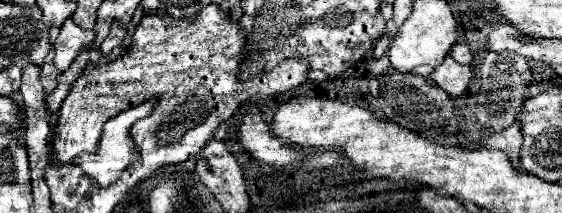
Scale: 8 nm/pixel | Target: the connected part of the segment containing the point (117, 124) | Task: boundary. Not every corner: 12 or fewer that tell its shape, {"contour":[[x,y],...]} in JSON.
{"contour":[[154,98],[120,112],[102,128],[98,150],[80,154],[98,186],[108,188],[132,162],[136,120],[154,112]]}

